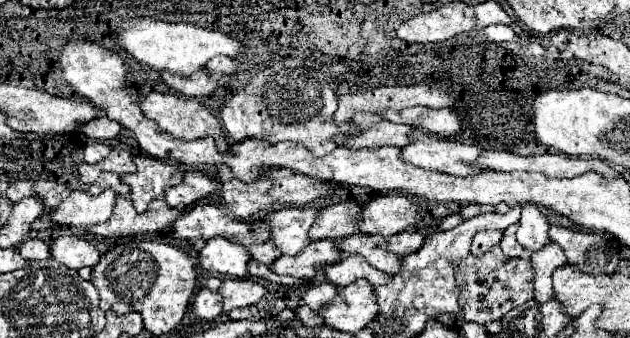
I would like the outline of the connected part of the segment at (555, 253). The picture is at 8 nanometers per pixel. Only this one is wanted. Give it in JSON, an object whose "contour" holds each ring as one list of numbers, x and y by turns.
{"contour":[[548,243,540,251,532,251,526,255,534,269,534,299,550,301,552,297,552,271,566,263,564,251,556,243]]}

